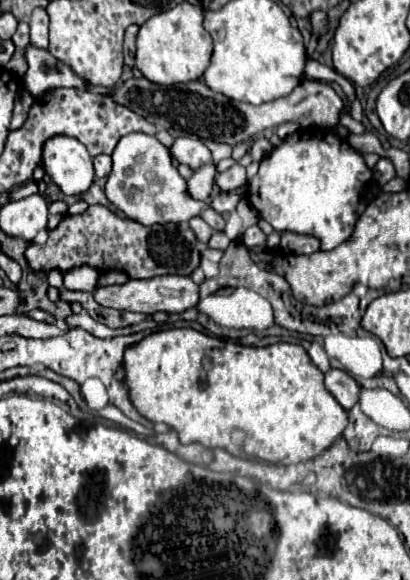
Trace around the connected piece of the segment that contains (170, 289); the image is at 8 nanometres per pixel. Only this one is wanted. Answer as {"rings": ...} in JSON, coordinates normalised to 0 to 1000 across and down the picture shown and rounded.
{"rings":[[[390,474],[366,481],[312,481],[302,491],[259,491],[229,495],[229,516],[249,529],[278,529],[293,536],[332,536],[351,543],[371,543],[380,536],[405,540],[449,540],[454,533],[483,522],[483,491],[463,474]]]}

